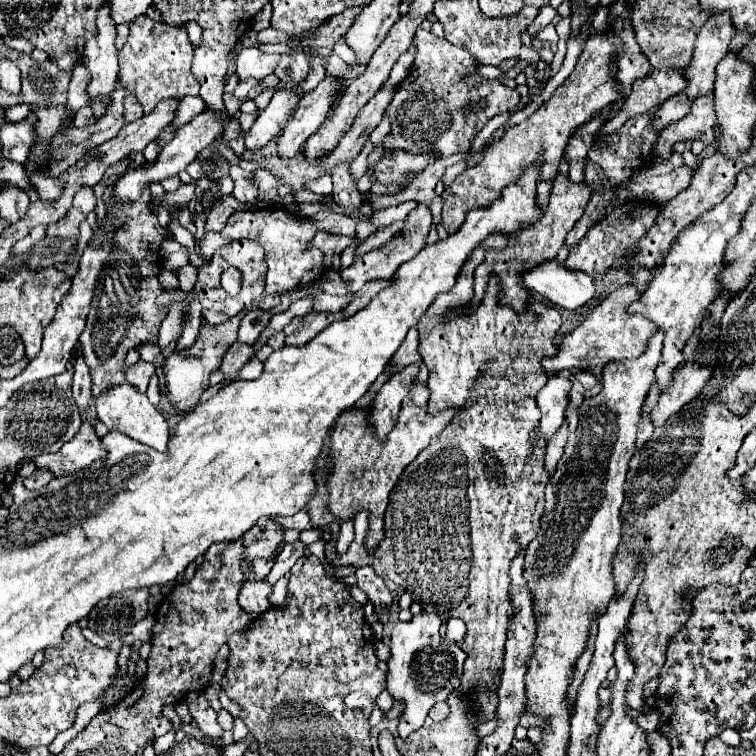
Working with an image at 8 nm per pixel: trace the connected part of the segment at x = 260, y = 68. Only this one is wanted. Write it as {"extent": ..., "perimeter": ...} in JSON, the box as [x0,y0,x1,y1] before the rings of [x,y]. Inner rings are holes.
{"extent":[237,47,279,79],"perimeter":[[[243,47],[237,55],[237,75],[239,79],[263,79],[275,71],[279,55],[263,53],[257,47]]]}

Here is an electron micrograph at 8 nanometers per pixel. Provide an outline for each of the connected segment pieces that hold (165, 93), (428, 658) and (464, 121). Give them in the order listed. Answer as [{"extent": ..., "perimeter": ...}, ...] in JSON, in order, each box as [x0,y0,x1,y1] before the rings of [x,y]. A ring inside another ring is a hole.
[{"extent":[119,15,199,113],"perimeter":[[[141,15],[133,21],[129,39],[119,51],[119,79],[127,91],[133,91],[149,113],[163,99],[183,99],[185,95],[199,95],[199,83],[191,73],[193,45],[181,27],[171,27],[163,21],[151,21]]]},{"extent":[387,613,465,739],"perimeter":[[[419,613],[409,623],[397,621],[391,633],[391,657],[387,659],[387,691],[395,701],[403,703],[399,715],[399,737],[405,739],[423,727],[429,709],[437,701],[445,701],[451,693],[459,691],[459,677],[463,675],[465,653],[461,647],[445,645],[441,635],[441,617],[435,613]]]},{"extent":[383,29,519,157],"perimeter":[[[423,29],[415,33],[415,47],[417,55],[409,75],[399,83],[387,109],[391,121],[391,131],[383,141],[387,153],[405,149],[407,153],[437,153],[437,157],[449,157],[459,151],[469,151],[471,141],[489,119],[519,103],[515,89],[505,87],[499,79],[485,79],[477,73],[479,63],[473,61],[469,51]],[[465,107],[473,109],[473,113],[465,115]]]}]

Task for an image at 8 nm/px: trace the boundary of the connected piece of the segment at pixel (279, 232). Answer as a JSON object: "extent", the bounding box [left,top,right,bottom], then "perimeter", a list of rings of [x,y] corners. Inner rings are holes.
{"extent":[203,207,325,293],"perimeter":[[[271,207],[271,209],[249,209],[249,211],[237,211],[227,219],[227,225],[221,233],[205,233],[203,245],[205,249],[217,249],[225,246],[234,240],[255,239],[257,243],[263,245],[265,257],[267,257],[267,293],[287,293],[295,287],[305,287],[309,283],[315,283],[323,277],[325,273],[325,263],[323,263],[323,253],[311,245],[313,235],[319,229],[311,223],[307,217],[299,217],[291,211],[285,211],[281,207]]]}

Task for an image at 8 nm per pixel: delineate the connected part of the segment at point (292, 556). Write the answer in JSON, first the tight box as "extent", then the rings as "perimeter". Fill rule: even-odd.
{"extent":[265,541,305,585],"perimeter":[[[293,541],[291,545],[285,545],[283,551],[279,553],[279,557],[275,559],[273,569],[269,571],[269,575],[265,577],[265,581],[267,581],[269,585],[275,585],[283,575],[287,575],[287,573],[291,571],[291,567],[293,567],[295,561],[303,555],[303,551],[305,551],[305,545],[299,543],[299,541]]]}

